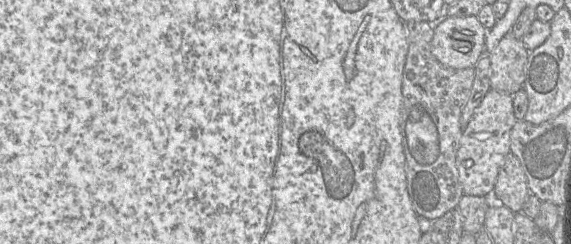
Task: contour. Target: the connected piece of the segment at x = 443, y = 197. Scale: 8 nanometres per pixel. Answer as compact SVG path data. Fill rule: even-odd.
M404 21L407 32L407 55L402 69L402 104L400 132L404 152L404 171L407 191L417 216L436 220L457 207L463 197L458 177L456 155L463 133L461 113L469 98L475 71L474 67L451 69L442 65L432 53L434 23Z

